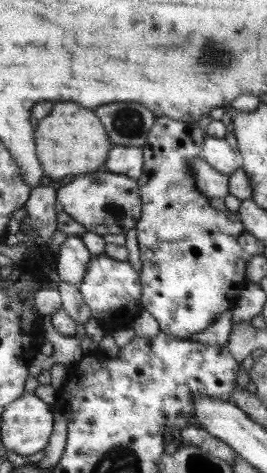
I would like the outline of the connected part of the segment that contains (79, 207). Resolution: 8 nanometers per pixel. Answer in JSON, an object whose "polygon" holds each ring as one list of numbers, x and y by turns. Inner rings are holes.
{"polygon":[[92,172,78,175,57,193,61,211,65,211,86,232,97,235,121,235,138,226,142,219,142,195,138,181,115,172]]}

